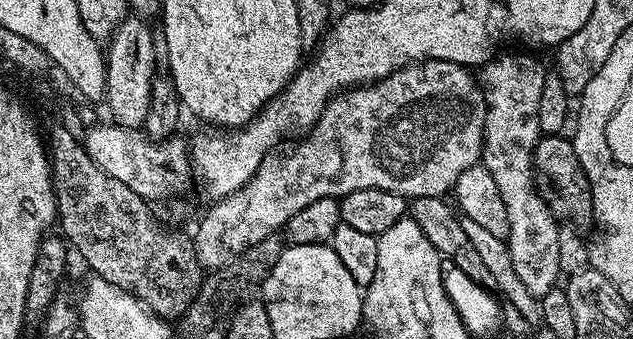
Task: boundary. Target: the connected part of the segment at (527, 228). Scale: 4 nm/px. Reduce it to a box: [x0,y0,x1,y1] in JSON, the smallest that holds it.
[481,53,563,299]

